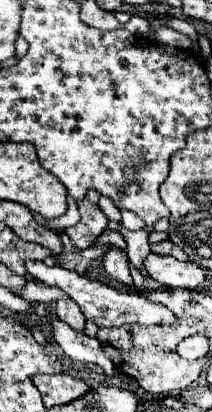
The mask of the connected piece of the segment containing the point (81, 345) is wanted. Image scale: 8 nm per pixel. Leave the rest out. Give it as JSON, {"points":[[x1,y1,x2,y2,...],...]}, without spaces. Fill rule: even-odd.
{"points":[[51,320,49,322,49,332,51,332,51,338,61,346,61,350,73,362,97,364,105,370,107,376,117,376,115,366,109,362,109,356,107,356,107,352,103,352,97,338,91,338,83,332,77,332,61,320]]}

